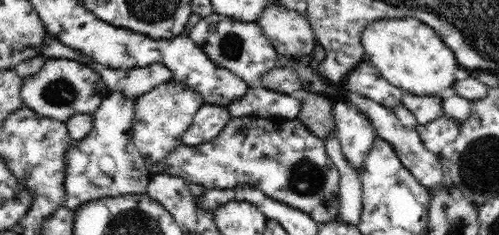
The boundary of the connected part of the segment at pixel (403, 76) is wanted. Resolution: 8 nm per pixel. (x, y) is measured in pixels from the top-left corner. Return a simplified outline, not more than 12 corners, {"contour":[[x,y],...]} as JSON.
{"contour":[[418,19],[361,33],[365,60],[415,96],[453,88],[461,67]]}

